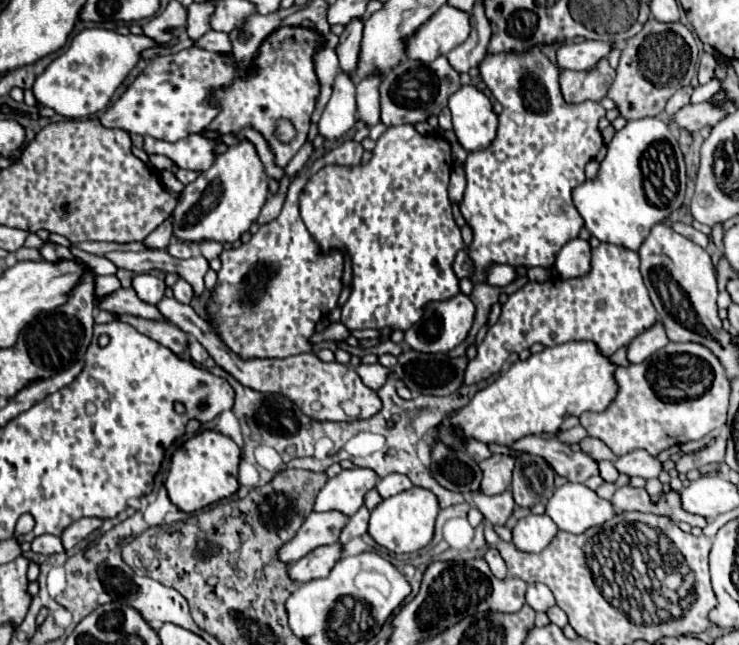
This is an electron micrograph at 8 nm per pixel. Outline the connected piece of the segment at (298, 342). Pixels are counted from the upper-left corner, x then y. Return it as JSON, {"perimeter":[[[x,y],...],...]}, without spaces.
{"perimeter":[[[349,139],[311,161],[291,181],[281,215],[271,223],[261,225],[259,231],[241,247],[233,247],[231,251],[223,249],[219,255],[219,281],[209,303],[213,317],[211,325],[223,343],[243,359],[289,357],[311,351],[309,337],[315,333],[315,325],[337,307],[343,259],[341,253],[335,251],[329,255],[319,253],[299,215],[299,193],[303,191],[307,179],[319,171],[319,167],[331,163],[355,167],[361,165],[361,155],[361,143]]]}

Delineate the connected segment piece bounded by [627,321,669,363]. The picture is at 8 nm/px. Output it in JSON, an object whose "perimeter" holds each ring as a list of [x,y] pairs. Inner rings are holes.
{"perimeter":[[[655,321],[653,327],[649,327],[647,331],[643,331],[643,335],[637,335],[631,345],[629,345],[629,353],[627,359],[631,363],[641,363],[645,361],[649,355],[653,355],[655,351],[659,351],[661,347],[665,347],[669,343],[665,327],[661,321]]]}

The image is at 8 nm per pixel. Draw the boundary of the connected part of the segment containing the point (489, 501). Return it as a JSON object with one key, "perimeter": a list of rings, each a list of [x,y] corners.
{"perimeter":[[[503,491],[501,495],[493,495],[493,497],[477,493],[477,495],[473,495],[471,503],[485,515],[485,519],[491,525],[499,525],[499,527],[505,527],[507,519],[511,517],[511,513],[515,509],[511,491]]]}

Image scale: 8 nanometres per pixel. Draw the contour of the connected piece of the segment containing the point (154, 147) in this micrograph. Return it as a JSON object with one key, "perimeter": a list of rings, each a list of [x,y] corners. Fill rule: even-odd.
{"perimeter":[[[199,133],[199,135],[189,135],[187,139],[181,139],[177,143],[167,143],[167,141],[159,141],[159,139],[153,139],[153,137],[145,137],[143,149],[147,153],[167,155],[181,169],[205,171],[205,169],[211,167],[213,159],[215,159],[213,147],[215,147],[215,143],[205,139]]]}

